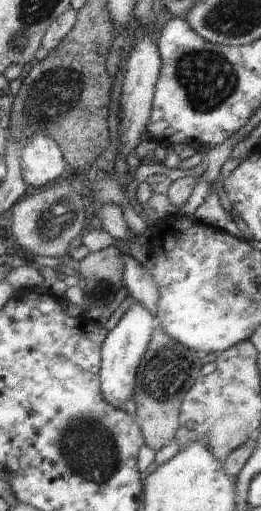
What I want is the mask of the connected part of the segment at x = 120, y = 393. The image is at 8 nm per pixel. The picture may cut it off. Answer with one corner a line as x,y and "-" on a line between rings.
134,300
118,324
108,331
101,347
100,389
104,400
112,404
114,408
122,408
123,402
135,395
136,372
140,366
140,360
144,358
148,350
154,328
156,328
155,316
144,304

